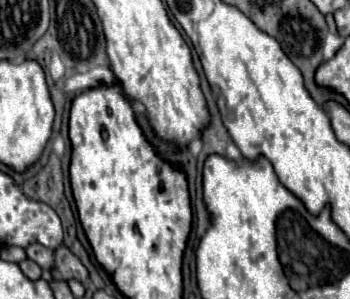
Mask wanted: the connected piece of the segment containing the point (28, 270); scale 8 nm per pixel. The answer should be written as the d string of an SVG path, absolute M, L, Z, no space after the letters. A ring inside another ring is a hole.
M24 259L24 261L20 261L18 263L20 265L20 269L22 269L22 273L30 279L30 281L38 281L40 277L42 277L42 269L34 263L34 261L30 261L30 259Z

